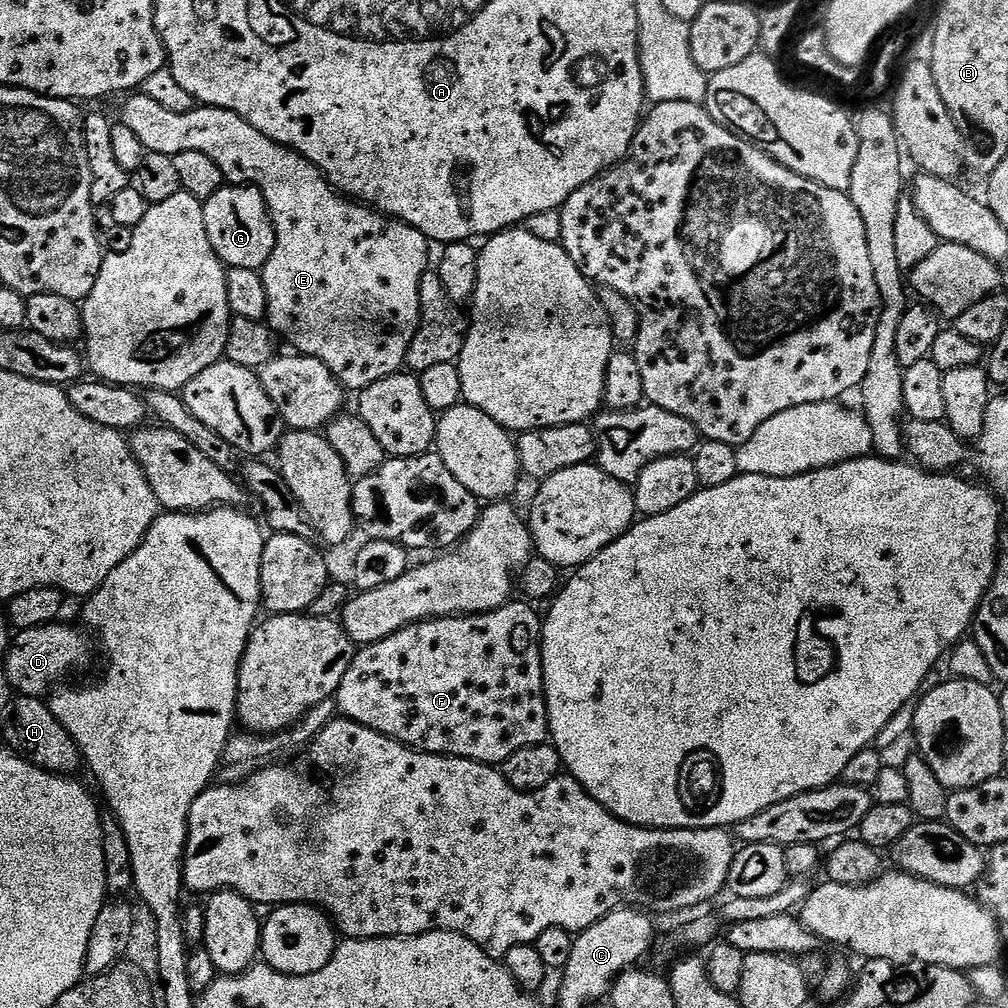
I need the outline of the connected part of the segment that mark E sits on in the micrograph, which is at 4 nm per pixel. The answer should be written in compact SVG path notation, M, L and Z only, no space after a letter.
M142 94L129 95L125 100L128 101L120 108L119 123L130 126L147 151L170 157L182 154L182 150L210 154L229 185L260 189L276 231L276 248L262 269L268 303L266 323L279 339L281 336L289 340L301 356L318 358L353 394L405 367L408 347L420 320L418 286L422 274L430 268L430 241L422 233L341 194L306 157L266 138L262 130L254 130L230 110L193 106L188 112L171 112Z

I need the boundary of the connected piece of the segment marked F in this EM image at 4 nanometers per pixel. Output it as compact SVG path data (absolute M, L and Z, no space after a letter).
M509 602L492 612L473 612L462 616L437 616L430 620L420 620L416 624L406 626L377 643L361 647L354 662L346 672L335 701L339 715L345 720L353 720L383 736L394 738L407 744L409 748L419 748L422 752L433 752L439 756L457 756L463 760L473 760L479 764L493 766L503 765L514 750L522 750L522 746L542 744L549 739L548 707L544 697L544 675L542 674L542 650L540 649L540 629L542 627L541 613L536 613L531 603L516 604Z

